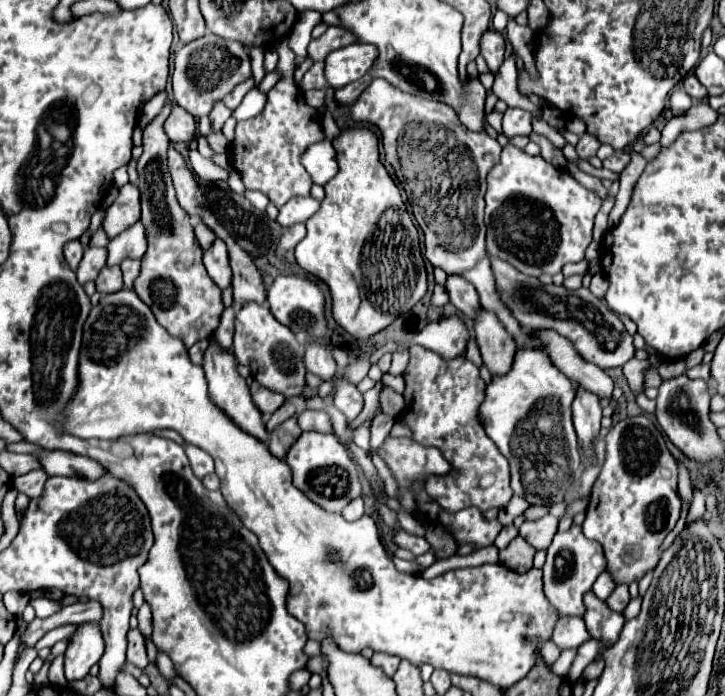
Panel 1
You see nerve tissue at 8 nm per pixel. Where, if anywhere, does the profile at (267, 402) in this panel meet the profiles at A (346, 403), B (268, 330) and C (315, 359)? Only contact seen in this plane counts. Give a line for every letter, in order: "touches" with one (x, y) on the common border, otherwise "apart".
A: apart
B: touches (267, 387)
C: apart

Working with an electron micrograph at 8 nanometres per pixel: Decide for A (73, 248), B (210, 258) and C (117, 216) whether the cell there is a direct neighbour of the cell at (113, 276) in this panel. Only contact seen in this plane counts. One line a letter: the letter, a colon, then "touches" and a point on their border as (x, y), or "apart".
A: apart
B: apart
C: apart

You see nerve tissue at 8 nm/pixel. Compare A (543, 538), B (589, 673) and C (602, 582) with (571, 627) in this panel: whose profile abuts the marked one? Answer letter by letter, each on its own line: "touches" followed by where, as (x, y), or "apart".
A: apart
B: apart
C: apart

